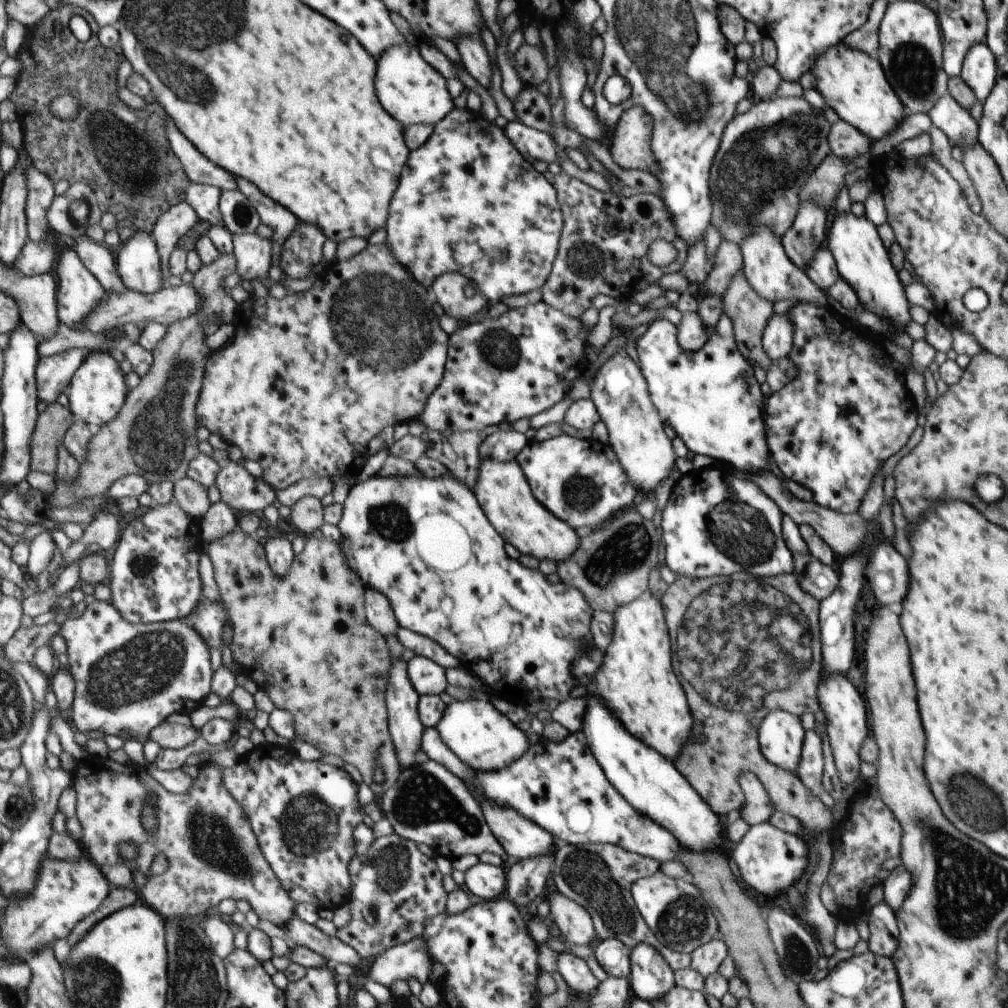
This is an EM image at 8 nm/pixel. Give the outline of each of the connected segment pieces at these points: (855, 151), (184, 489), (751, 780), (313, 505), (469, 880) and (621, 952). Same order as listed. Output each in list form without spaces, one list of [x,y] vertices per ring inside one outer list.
[[[840,119],[840,122],[834,122],[834,128],[830,128],[830,148],[834,155],[853,163],[861,154],[871,152],[873,141],[856,126]]]
[[[188,476],[176,482],[175,500],[191,516],[201,520],[212,508],[210,492],[205,484]]]
[[[748,771],[740,774],[739,782],[746,788],[745,806],[740,811],[742,820],[750,825],[768,823],[776,808],[764,787],[760,786],[760,779]]]
[[[316,496],[302,498],[292,509],[291,521],[309,536],[316,530],[321,530],[320,528],[326,524],[326,520],[324,520],[326,508],[322,504],[322,500]]]
[[[478,863],[465,872],[465,885],[474,896],[484,900],[500,898],[502,890],[508,888],[502,867],[486,863]]]
[[[616,939],[601,940],[593,953],[600,966],[612,977],[628,979],[631,971],[631,948]]]

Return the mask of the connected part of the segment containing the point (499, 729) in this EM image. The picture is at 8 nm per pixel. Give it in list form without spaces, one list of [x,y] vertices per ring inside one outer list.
[[[487,698],[455,701],[447,705],[442,720],[435,727],[450,750],[478,772],[496,772],[506,768],[532,748],[528,733],[514,725]]]

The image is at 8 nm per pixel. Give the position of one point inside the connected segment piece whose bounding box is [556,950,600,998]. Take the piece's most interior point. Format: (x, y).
(576, 972)

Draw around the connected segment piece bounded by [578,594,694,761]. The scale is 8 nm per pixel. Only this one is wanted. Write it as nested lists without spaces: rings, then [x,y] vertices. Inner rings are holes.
[[[647,594],[630,604],[620,606],[614,614],[614,638],[606,648],[601,668],[588,686],[579,689],[600,698],[610,712],[618,714],[626,729],[650,748],[658,748],[662,756],[676,760],[694,736],[694,718],[679,671],[678,644],[673,639],[670,623],[665,619],[661,600]],[[634,732],[634,734],[632,734]]]

